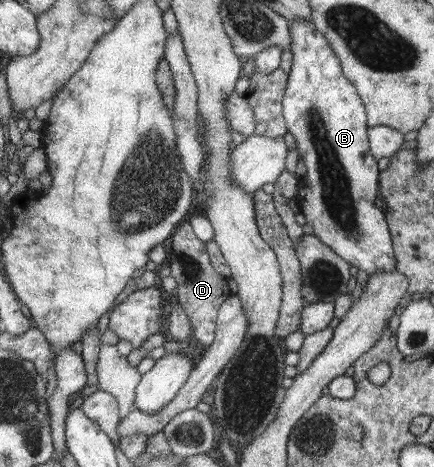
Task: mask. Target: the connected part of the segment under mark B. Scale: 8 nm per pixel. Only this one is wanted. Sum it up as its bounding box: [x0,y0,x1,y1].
[283,19,397,276]

